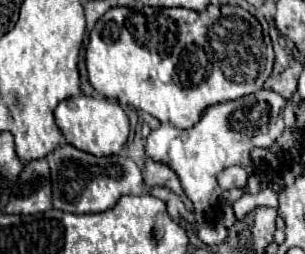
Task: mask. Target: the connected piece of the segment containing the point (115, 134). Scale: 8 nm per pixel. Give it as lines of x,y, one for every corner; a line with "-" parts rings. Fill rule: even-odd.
88,95
70,97
54,109
54,119
56,119
56,125
62,131
66,143
74,145
80,151
92,153
96,157
118,155
130,133
126,113
122,111
122,107
118,103
114,103
110,99
96,99
96,97
88,97

